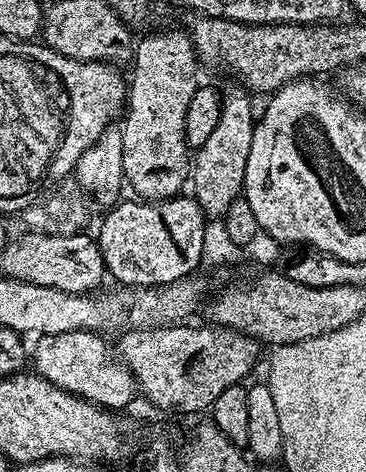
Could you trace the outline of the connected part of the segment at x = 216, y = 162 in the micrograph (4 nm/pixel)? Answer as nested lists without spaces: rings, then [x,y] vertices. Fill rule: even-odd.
[[[241,92],[224,93],[219,122],[215,122],[215,130],[207,134],[207,142],[196,149],[191,160],[191,195],[209,218],[224,217],[231,202],[239,199],[245,186],[247,154],[251,154],[255,112],[253,116],[253,104],[244,96],[246,93]]]

